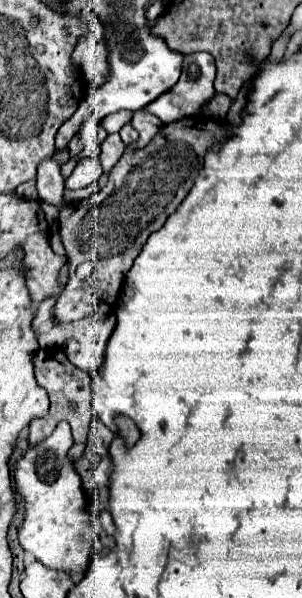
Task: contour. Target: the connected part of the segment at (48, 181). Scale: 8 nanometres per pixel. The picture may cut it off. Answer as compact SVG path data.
M49 157L47 161L43 161L39 165L39 171L37 171L39 199L49 201L53 205L59 205L61 197L63 197L63 189L65 189L63 183L65 183L65 179L61 177L59 163L53 157Z

